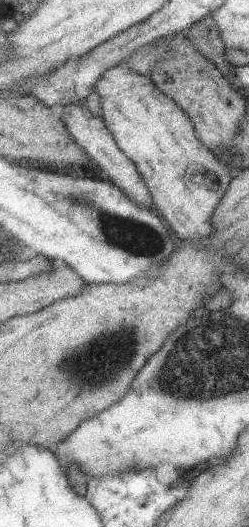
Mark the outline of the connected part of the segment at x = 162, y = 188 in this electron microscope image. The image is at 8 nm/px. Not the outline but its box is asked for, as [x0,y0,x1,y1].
[92,62,232,247]

